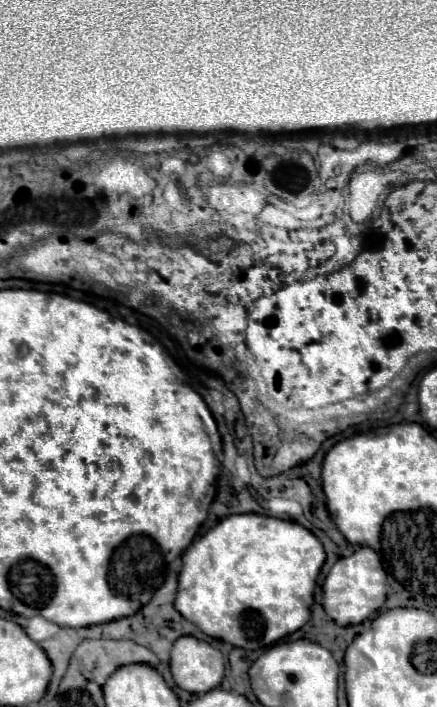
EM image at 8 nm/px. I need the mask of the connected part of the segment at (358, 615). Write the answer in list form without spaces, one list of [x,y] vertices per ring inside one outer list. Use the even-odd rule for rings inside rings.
[[[362,547],[350,557],[338,559],[322,585],[324,611],[338,625],[358,625],[364,619],[377,616],[374,613],[380,609],[394,608],[392,591],[386,591],[389,589],[387,577],[388,573],[384,569],[382,557],[370,547]]]

